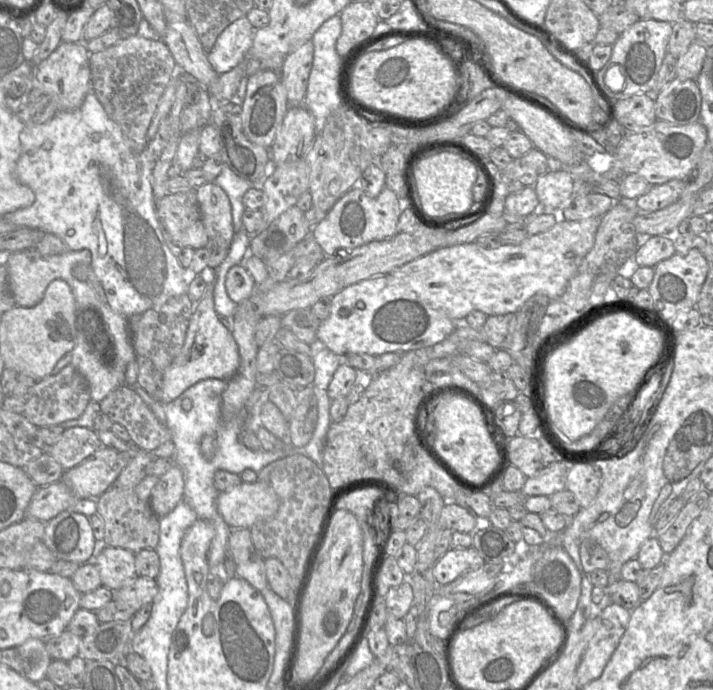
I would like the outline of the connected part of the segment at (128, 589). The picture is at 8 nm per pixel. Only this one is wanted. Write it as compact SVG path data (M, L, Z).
M135 577L119 590L113 591L112 601L124 604L127 608L138 612L143 606L151 604L158 593L155 579Z

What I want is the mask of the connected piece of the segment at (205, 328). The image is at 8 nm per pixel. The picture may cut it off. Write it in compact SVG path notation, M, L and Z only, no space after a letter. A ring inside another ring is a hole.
M206 268L202 271L204 273L198 274L207 286L203 297L195 303L184 344L164 373L159 400L163 405L175 400L186 389L201 380L216 378L228 381L239 367L240 356L237 343L226 325L226 321L223 321L215 311L214 287L216 276L214 271Z

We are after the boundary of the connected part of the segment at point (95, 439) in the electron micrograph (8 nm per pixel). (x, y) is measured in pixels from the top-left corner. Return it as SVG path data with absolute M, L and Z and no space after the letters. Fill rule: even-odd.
M71 427L64 430L54 445L46 446L45 452L68 470L82 463L101 447L100 439L93 428Z

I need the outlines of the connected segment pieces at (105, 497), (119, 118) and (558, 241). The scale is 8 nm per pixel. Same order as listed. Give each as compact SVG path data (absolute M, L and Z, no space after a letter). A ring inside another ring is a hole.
M148 475L130 488L113 485L96 499L97 515L104 522L104 544L106 546L123 548L134 554L143 549L156 548L160 537L160 518L151 508L150 497L158 480L158 476Z
M138 34L124 37L115 45L89 54L91 89L111 120L119 127L127 146L134 152L141 152L148 145L148 128L156 112L159 100L172 77L182 74L170 49L162 39L148 39Z
M601 217L578 221L560 219L551 229L529 235L519 245L485 248L472 242L441 247L404 264L391 274L408 285L423 301L427 301L457 323L462 323L473 310L480 310L487 316L514 313L537 293L544 293L549 298L557 298L563 294L569 280L592 249L600 220Z

